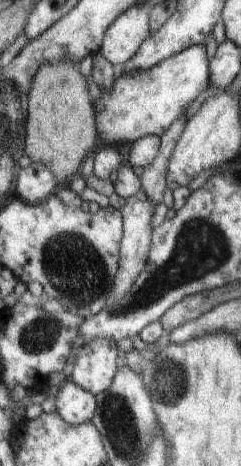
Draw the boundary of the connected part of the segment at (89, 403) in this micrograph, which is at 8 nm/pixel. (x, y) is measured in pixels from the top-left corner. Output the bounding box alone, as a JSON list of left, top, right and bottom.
[57,379,99,424]

